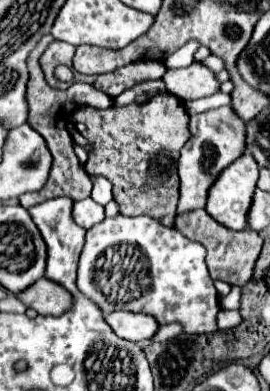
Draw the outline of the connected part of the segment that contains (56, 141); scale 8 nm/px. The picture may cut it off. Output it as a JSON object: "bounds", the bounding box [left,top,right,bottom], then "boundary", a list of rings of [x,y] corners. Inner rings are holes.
{"bounds":[18,34,112,208],"boundary":[[[46,34],[38,44],[36,48],[28,54],[28,72],[30,72],[30,80],[28,80],[28,92],[26,92],[26,100],[28,100],[28,124],[40,132],[40,136],[46,140],[48,144],[48,150],[52,154],[52,168],[50,168],[50,178],[46,182],[46,186],[34,194],[22,194],[18,198],[18,202],[24,206],[24,208],[32,208],[40,202],[46,202],[46,200],[52,200],[52,198],[60,198],[60,196],[66,196],[66,198],[72,198],[72,200],[82,200],[82,198],[88,198],[90,192],[92,192],[92,180],[90,176],[84,172],[80,160],[76,158],[74,150],[72,150],[72,138],[70,134],[66,132],[66,114],[72,114],[80,104],[92,104],[92,108],[110,108],[112,106],[112,100],[110,96],[104,96],[104,94],[98,94],[94,88],[88,88],[88,86],[70,86],[66,92],[62,90],[54,90],[46,84],[44,80],[44,74],[40,70],[40,64],[38,64],[38,58],[40,54],[46,50],[46,46],[52,42],[54,38],[50,34]]]}

